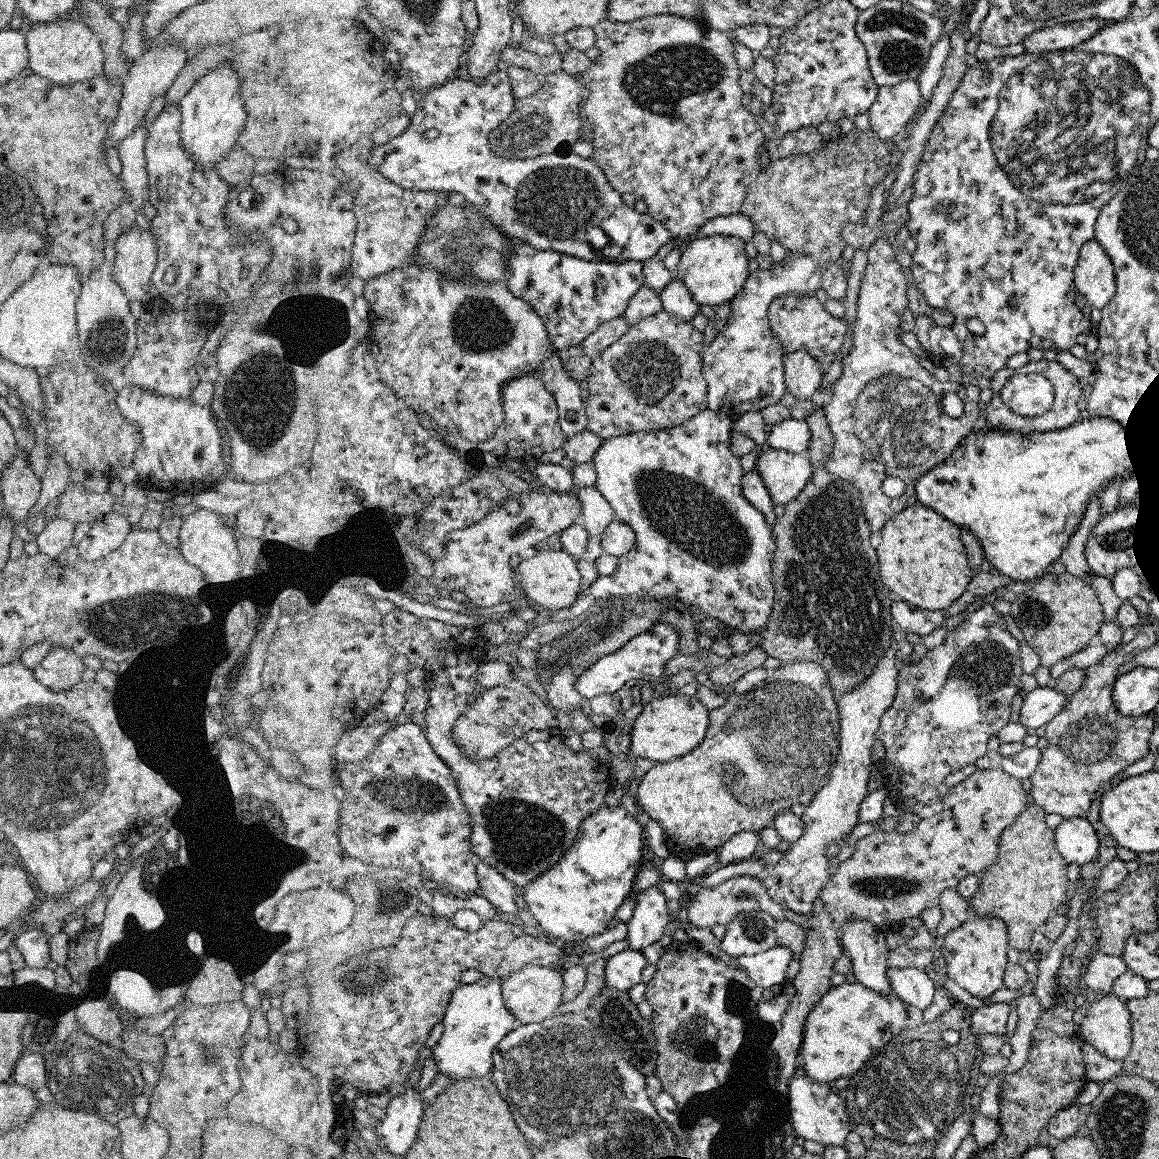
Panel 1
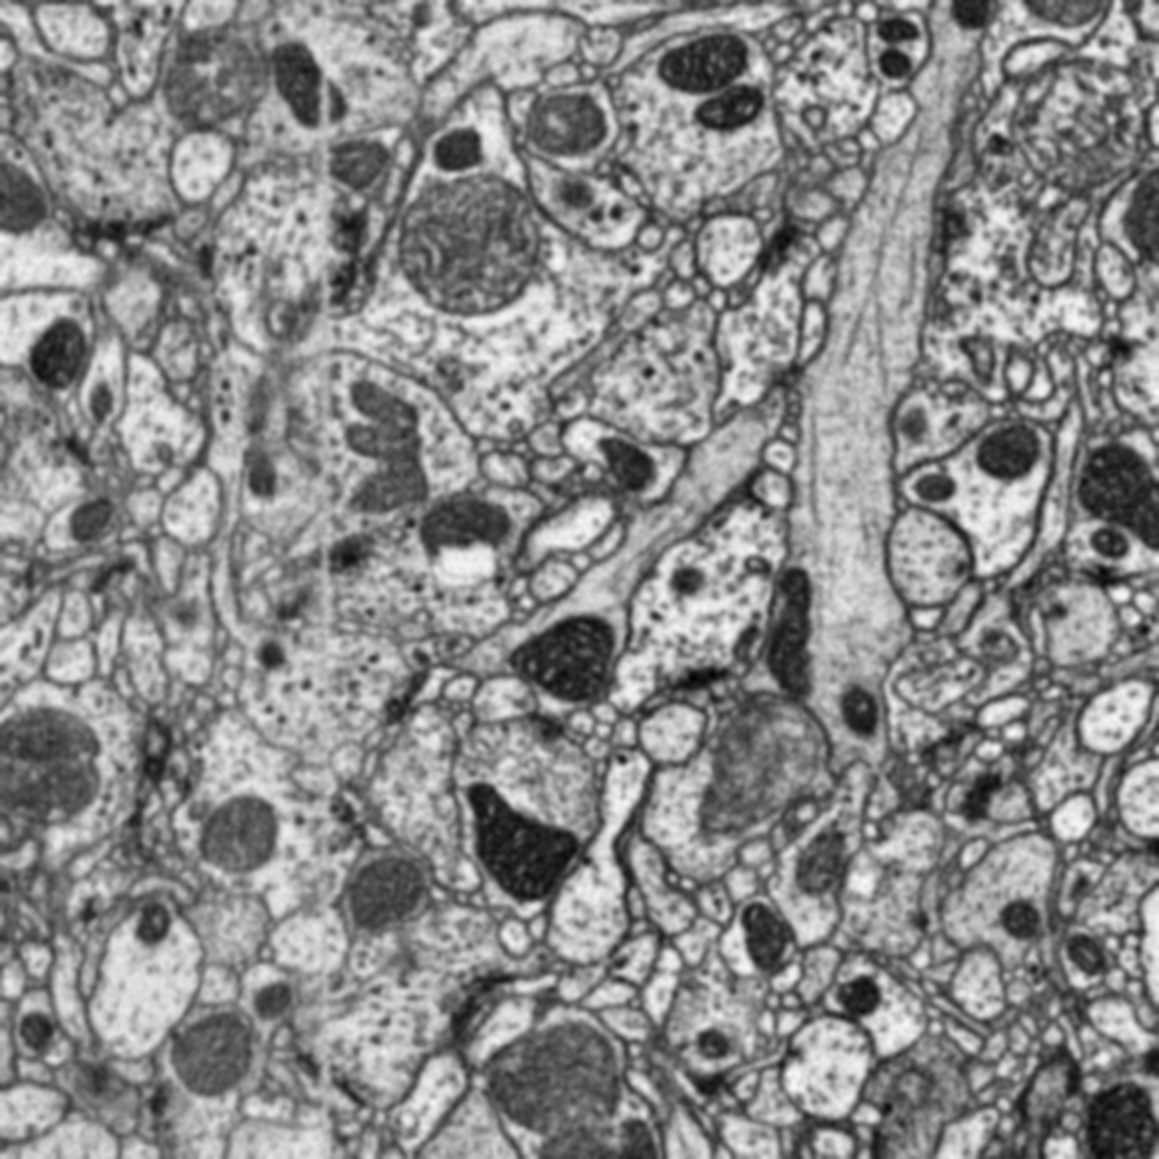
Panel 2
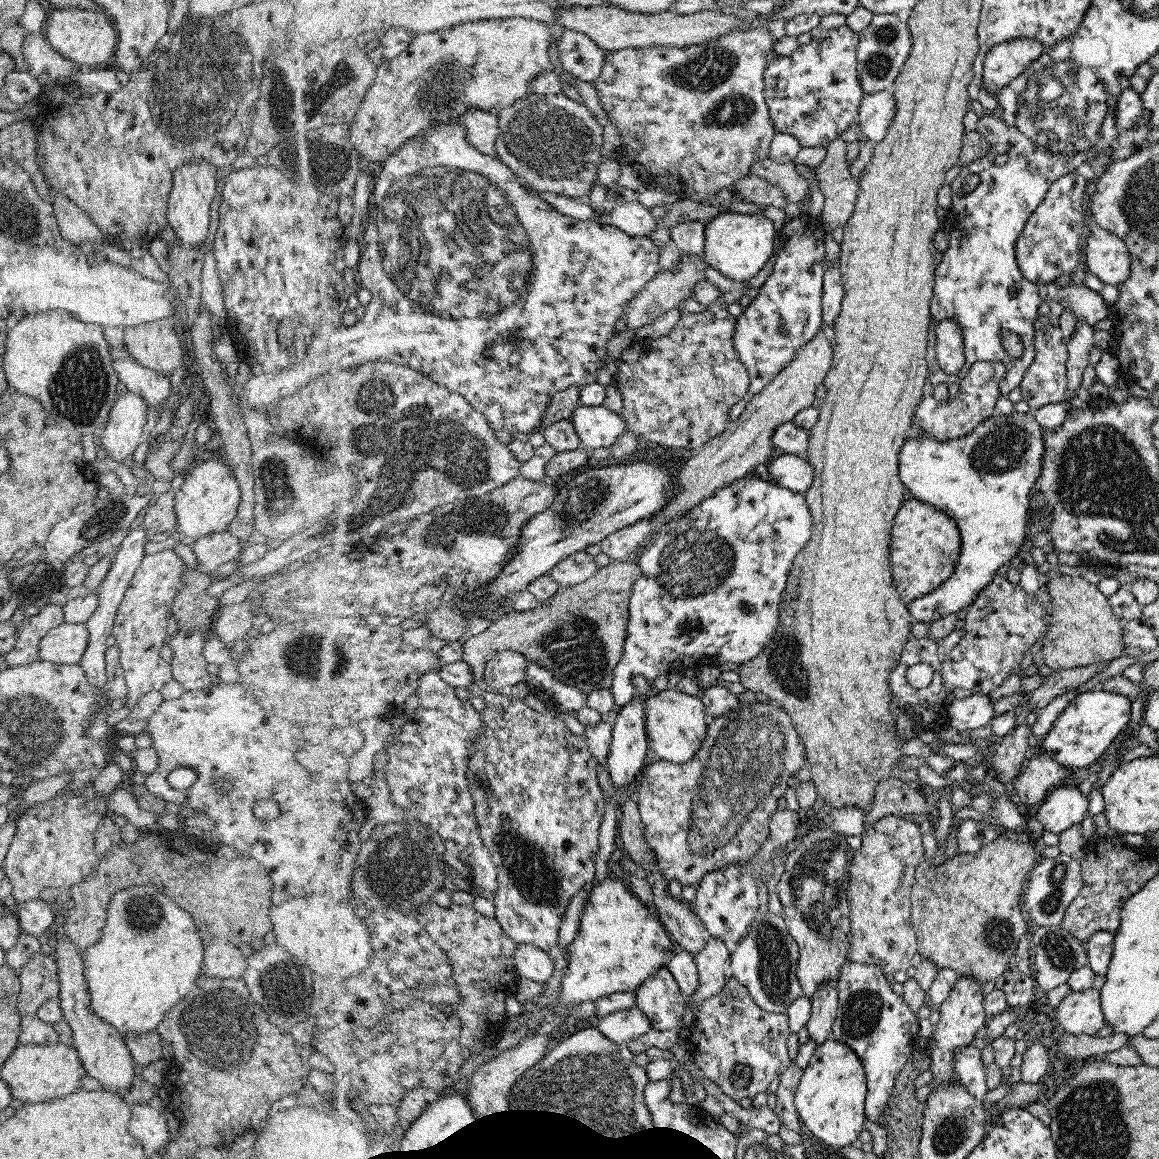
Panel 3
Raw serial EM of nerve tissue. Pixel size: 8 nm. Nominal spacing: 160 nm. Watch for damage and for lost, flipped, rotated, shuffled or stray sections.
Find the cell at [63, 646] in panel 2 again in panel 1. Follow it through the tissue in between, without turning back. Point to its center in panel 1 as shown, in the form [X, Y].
[58, 669]

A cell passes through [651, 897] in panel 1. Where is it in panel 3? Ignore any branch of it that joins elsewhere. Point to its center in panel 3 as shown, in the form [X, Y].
[662, 999]

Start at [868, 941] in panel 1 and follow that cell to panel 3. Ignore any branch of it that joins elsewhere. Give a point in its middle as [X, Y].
[869, 1015]

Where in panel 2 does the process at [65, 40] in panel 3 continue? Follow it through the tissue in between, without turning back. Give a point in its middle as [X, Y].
[75, 30]

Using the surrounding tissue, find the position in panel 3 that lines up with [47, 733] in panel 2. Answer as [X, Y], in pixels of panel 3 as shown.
[30, 705]

